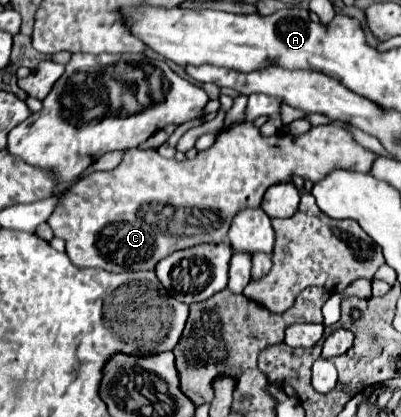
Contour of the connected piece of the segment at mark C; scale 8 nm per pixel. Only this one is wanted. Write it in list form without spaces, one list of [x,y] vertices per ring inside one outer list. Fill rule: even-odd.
[[[241,122],[221,130],[215,144],[197,152],[193,160],[167,160],[161,158],[157,150],[127,150],[117,168],[81,176],[67,194],[63,194],[47,222],[53,228],[53,234],[65,240],[65,252],[77,268],[103,268],[117,274],[153,270],[159,260],[175,250],[191,248],[203,242],[223,242],[235,214],[245,208],[259,208],[269,186],[291,182],[293,176],[301,176],[303,180],[317,184],[333,170],[369,172],[371,158],[375,158],[375,154],[357,144],[353,136],[339,126],[313,126],[301,136],[293,136],[289,132],[261,136],[261,130],[253,122]]]

